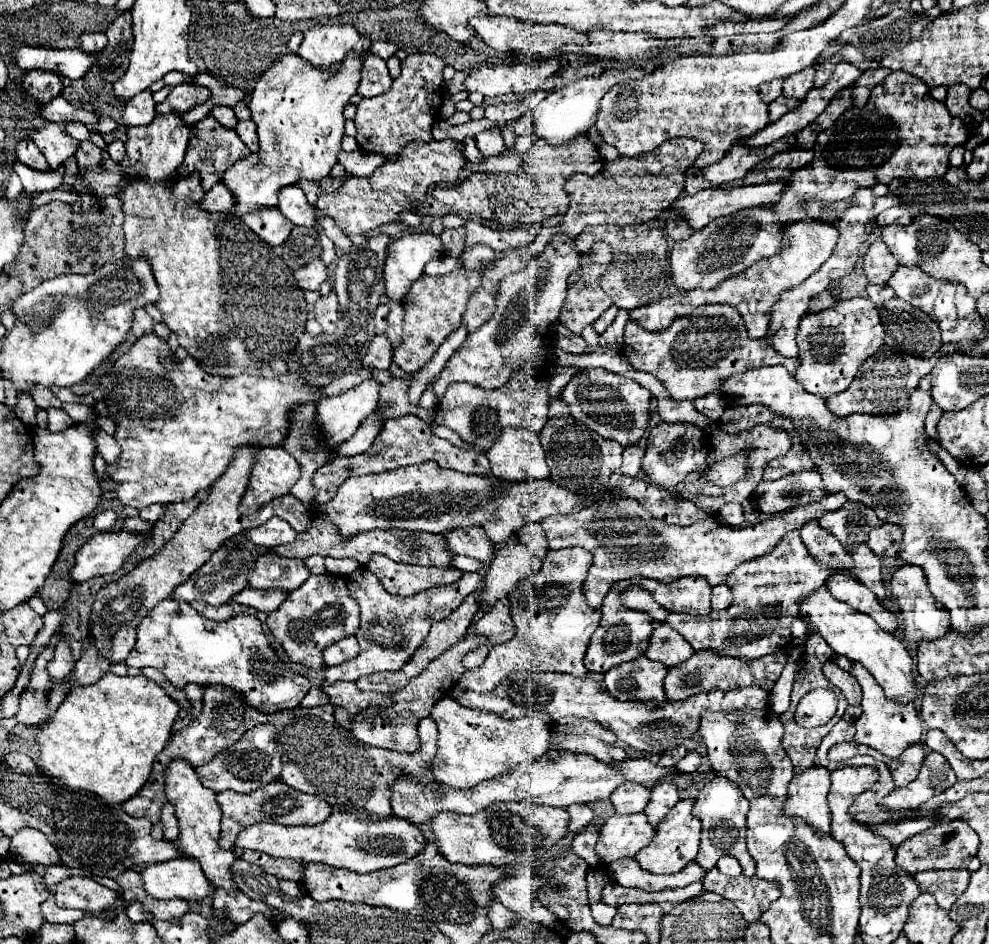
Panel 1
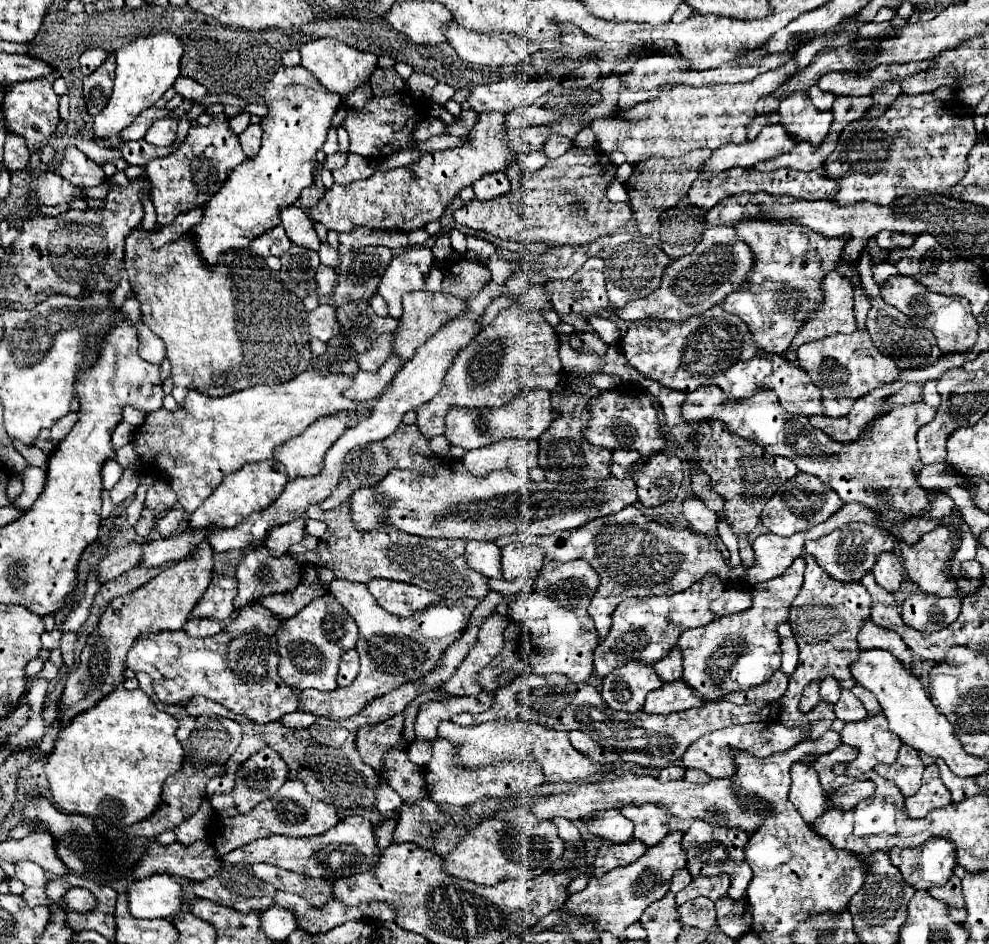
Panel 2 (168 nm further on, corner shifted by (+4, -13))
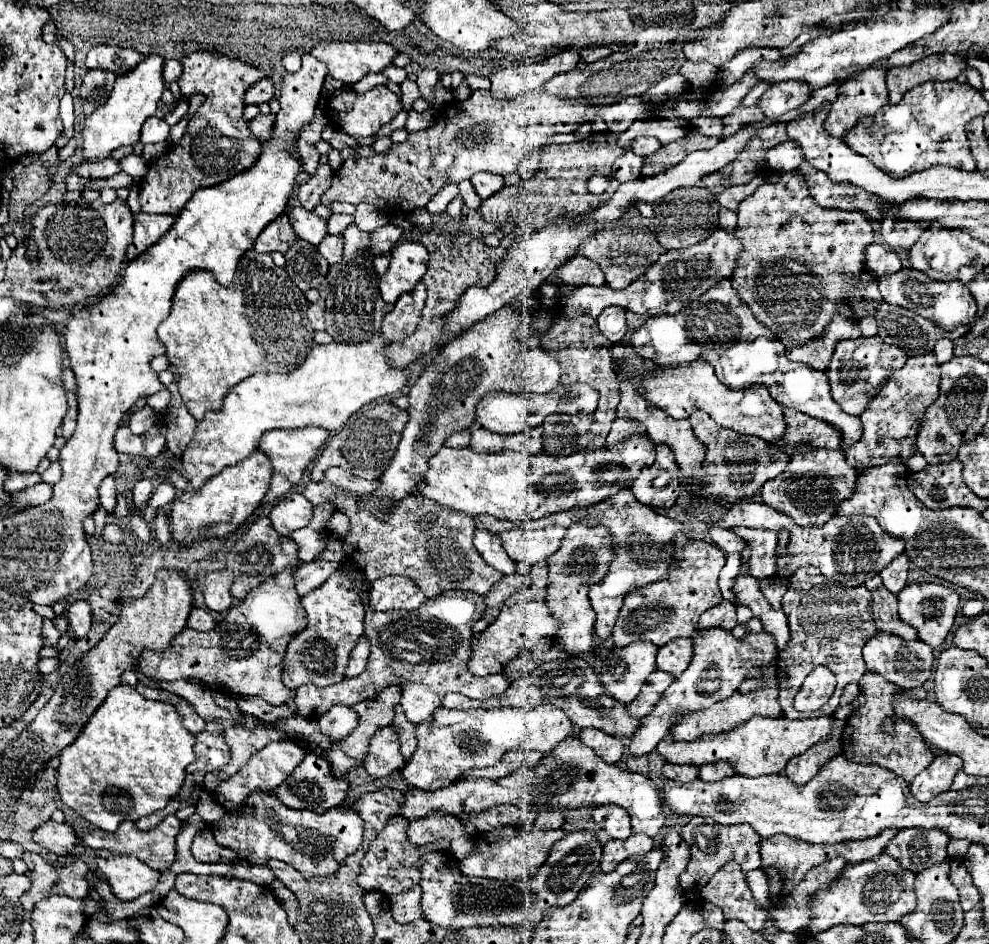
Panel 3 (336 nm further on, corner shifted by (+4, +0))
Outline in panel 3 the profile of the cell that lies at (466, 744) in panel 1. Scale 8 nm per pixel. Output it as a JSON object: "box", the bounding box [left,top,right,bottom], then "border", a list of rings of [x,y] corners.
{"box":[465,750,543,780],"border":[[[511,750],[507,752],[501,762],[497,762],[491,768],[481,768],[481,770],[469,770],[465,776],[467,778],[487,778],[487,780],[499,780],[503,776],[509,776],[513,770],[521,766],[537,766],[543,754],[537,754],[533,750]]]}

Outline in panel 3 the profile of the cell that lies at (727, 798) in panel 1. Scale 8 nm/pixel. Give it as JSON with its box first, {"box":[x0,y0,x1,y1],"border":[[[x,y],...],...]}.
{"box":[679,818,761,890],"border":[[[691,818],[691,822],[681,828],[681,836],[691,848],[689,866],[679,876],[679,884],[683,890],[701,890],[701,886],[705,886],[705,882],[709,882],[709,878],[713,878],[713,874],[731,860],[741,864],[745,872],[761,868],[761,856],[759,856],[761,836],[749,824],[721,826],[709,818]]]}

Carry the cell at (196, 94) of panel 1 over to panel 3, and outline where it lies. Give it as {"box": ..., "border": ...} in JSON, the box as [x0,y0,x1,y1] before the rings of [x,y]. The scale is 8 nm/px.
{"box":[141,116,169,144],"border":[[[151,116],[145,120],[141,128],[141,142],[143,144],[157,144],[165,142],[169,136],[169,124],[157,116]]]}

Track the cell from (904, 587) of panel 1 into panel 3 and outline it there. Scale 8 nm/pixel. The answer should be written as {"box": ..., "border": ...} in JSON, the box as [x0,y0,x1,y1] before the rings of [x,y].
{"box":[897,582,959,648],"border":[[[933,582],[905,586],[897,594],[897,602],[899,602],[899,618],[903,622],[907,622],[909,626],[913,626],[917,630],[917,638],[921,642],[929,644],[931,648],[939,648],[945,642],[945,638],[955,622],[957,610],[959,610],[959,594],[949,586],[933,584]]]}

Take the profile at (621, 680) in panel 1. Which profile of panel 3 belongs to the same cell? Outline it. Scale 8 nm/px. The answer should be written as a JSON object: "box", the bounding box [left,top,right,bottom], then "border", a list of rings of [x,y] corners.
{"box":[601,642,657,702],"border":[[[631,642],[623,648],[613,648],[601,662],[601,682],[607,692],[619,702],[637,698],[645,678],[657,668],[657,646],[653,642]]]}

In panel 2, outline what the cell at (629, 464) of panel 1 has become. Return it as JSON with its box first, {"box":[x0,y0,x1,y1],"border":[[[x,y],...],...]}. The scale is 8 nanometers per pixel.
{"box":[611,449,641,479],"border":[[[617,449],[613,451],[613,457],[611,457],[611,471],[617,479],[625,479],[625,475],[631,473],[631,467],[641,459],[641,455],[637,451],[623,451],[623,449]]]}

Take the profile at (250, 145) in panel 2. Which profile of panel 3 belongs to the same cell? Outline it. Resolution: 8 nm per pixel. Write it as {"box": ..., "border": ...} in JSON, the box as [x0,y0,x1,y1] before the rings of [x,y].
{"box":[249,114,275,140],"border":[[[259,114],[257,118],[253,118],[253,120],[249,122],[249,126],[251,126],[251,132],[253,132],[259,140],[269,140],[271,134],[273,134],[273,122],[275,122],[275,116],[273,116],[273,114],[267,114],[267,116]]]}

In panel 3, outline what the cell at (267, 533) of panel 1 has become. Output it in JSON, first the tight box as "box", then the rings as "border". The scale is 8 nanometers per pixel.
{"box":[269,492,313,536],"border":[[[301,492],[287,494],[269,512],[273,528],[283,536],[287,536],[293,530],[305,528],[309,524],[311,516],[313,516],[313,504]]]}

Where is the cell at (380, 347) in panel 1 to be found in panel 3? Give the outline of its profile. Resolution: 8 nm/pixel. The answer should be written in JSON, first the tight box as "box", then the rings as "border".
{"box":[381,282,425,342],"border":[[[419,282],[413,290],[403,293],[395,302],[393,312],[383,318],[381,332],[391,342],[403,340],[405,336],[413,334],[421,318],[421,310],[425,304],[423,300],[425,300],[425,286]]]}

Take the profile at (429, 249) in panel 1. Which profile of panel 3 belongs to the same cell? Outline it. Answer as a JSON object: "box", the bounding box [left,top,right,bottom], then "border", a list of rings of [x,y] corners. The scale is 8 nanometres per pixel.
{"box":[379,242,429,302],"border":[[[403,242],[391,252],[391,264],[379,278],[379,290],[385,302],[397,302],[403,292],[409,292],[425,274],[429,252],[419,242]]]}

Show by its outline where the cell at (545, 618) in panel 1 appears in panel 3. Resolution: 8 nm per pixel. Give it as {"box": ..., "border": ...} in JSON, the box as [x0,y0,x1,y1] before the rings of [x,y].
{"box":[547,522,613,656],"border":[[[577,522],[567,530],[567,536],[561,542],[561,548],[549,556],[549,588],[547,588],[547,606],[553,616],[561,622],[561,628],[553,642],[561,644],[569,654],[583,656],[589,654],[595,646],[593,640],[593,624],[595,612],[589,602],[589,586],[599,584],[609,564],[613,562],[613,538],[609,530],[603,526],[589,526],[585,522]]]}

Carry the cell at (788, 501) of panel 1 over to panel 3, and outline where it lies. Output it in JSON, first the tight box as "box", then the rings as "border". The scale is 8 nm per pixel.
{"box":[763,450,857,526],"border":[[[809,450],[791,458],[785,472],[765,482],[763,502],[787,514],[797,526],[823,526],[837,506],[855,492],[857,470],[849,468],[841,450]]]}

